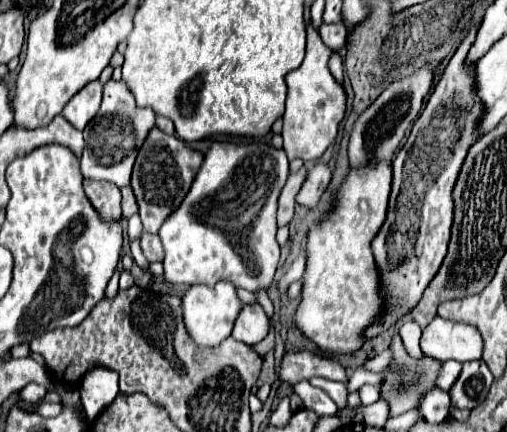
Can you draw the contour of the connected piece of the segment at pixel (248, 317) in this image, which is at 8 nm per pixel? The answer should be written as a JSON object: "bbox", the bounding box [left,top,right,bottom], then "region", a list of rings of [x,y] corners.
{"bbox":[231,304,269,346],"region":[[[245,304],[235,322],[231,336],[247,346],[255,346],[267,336],[267,332],[269,332],[269,318],[263,312],[263,308],[259,304],[253,304],[253,306]]]}

